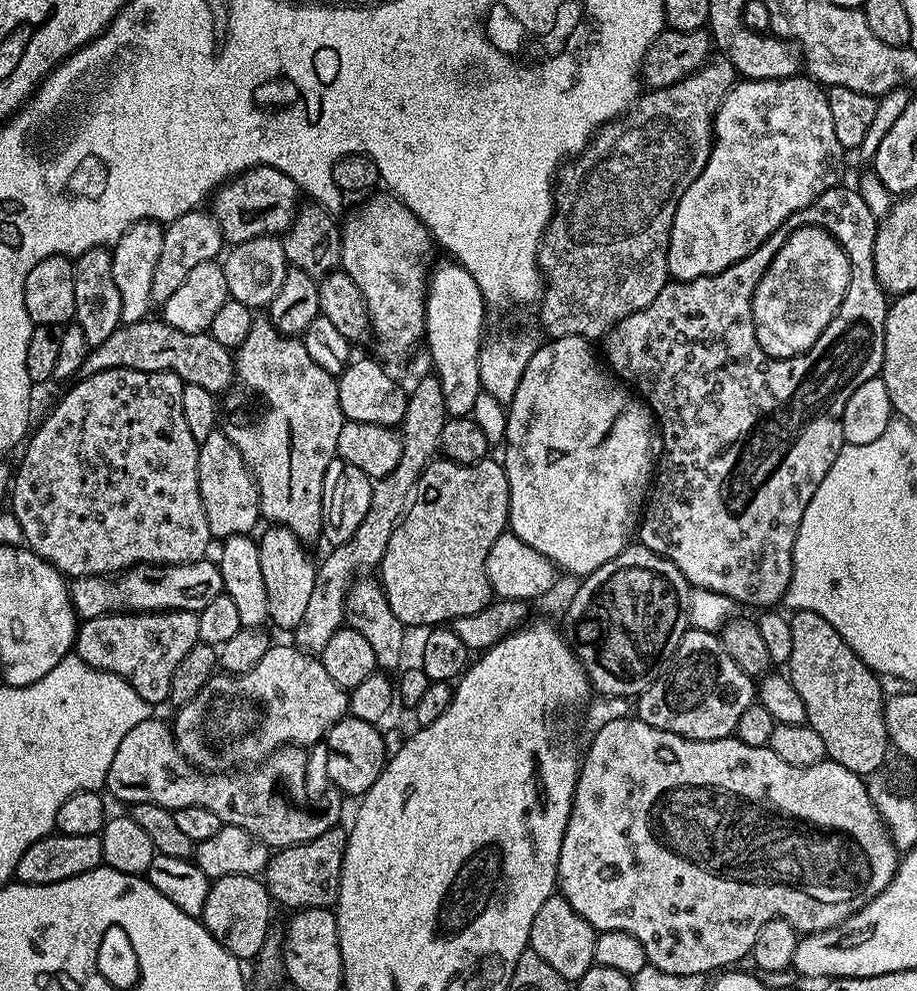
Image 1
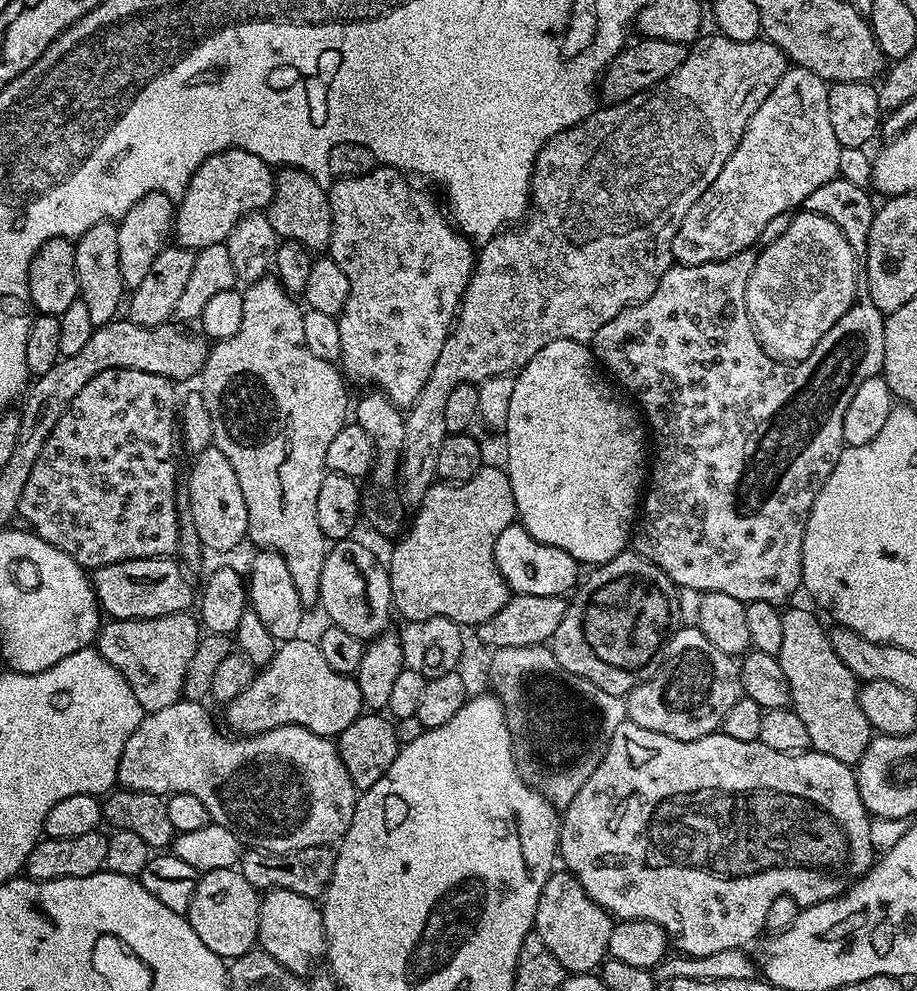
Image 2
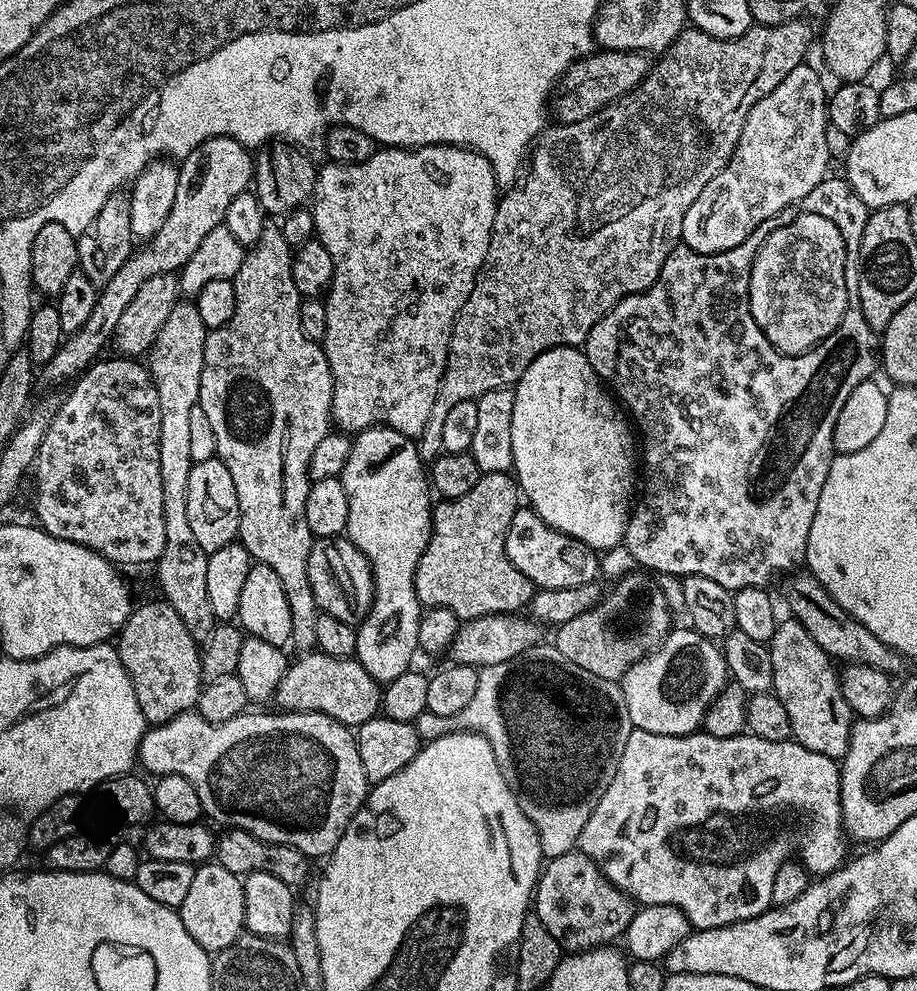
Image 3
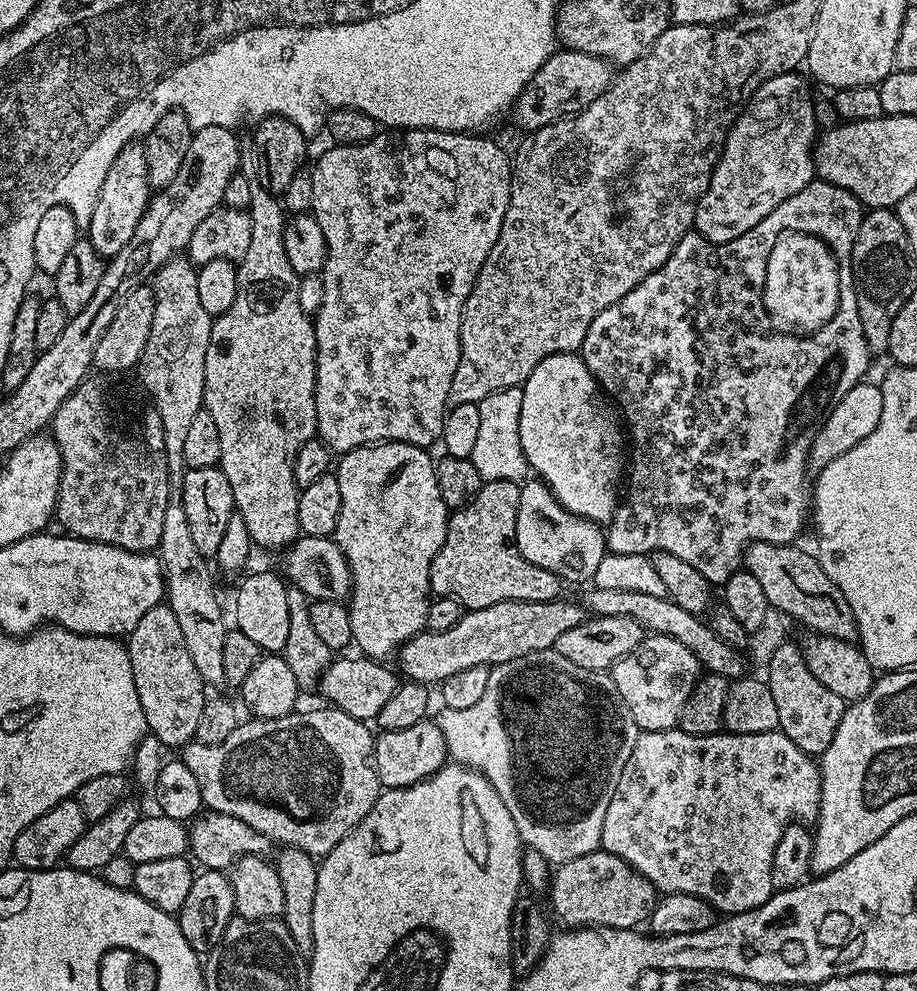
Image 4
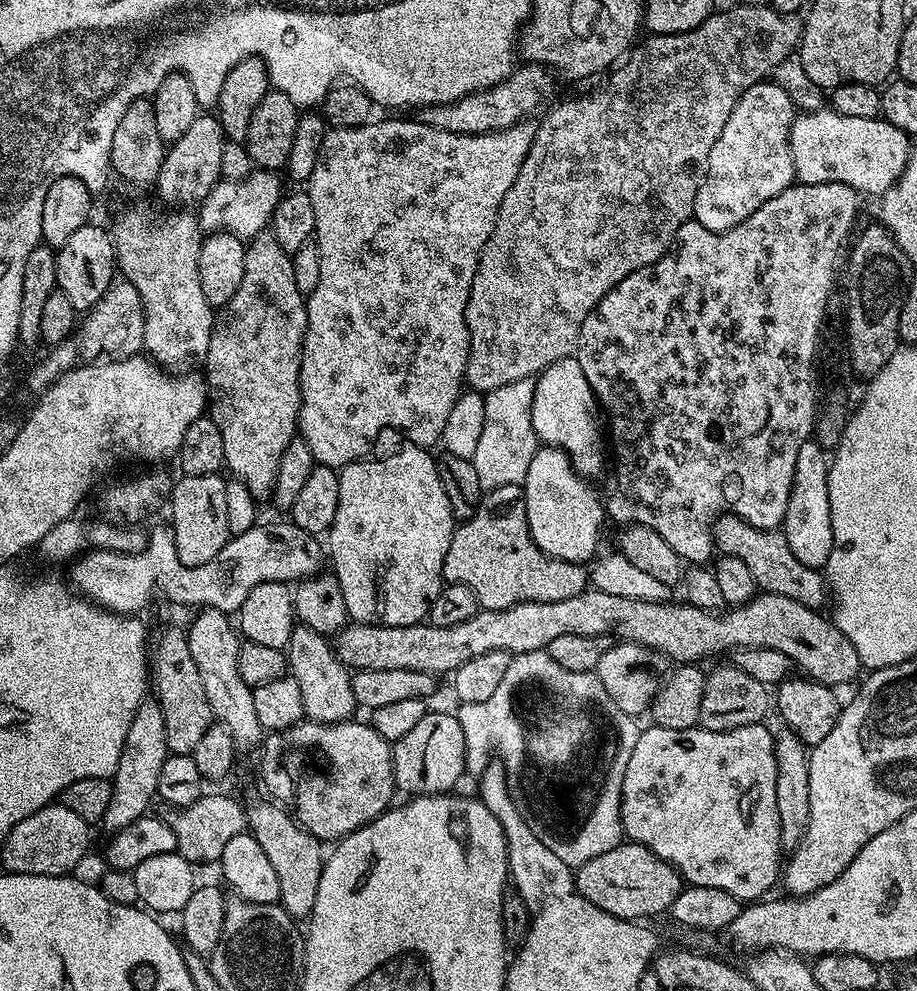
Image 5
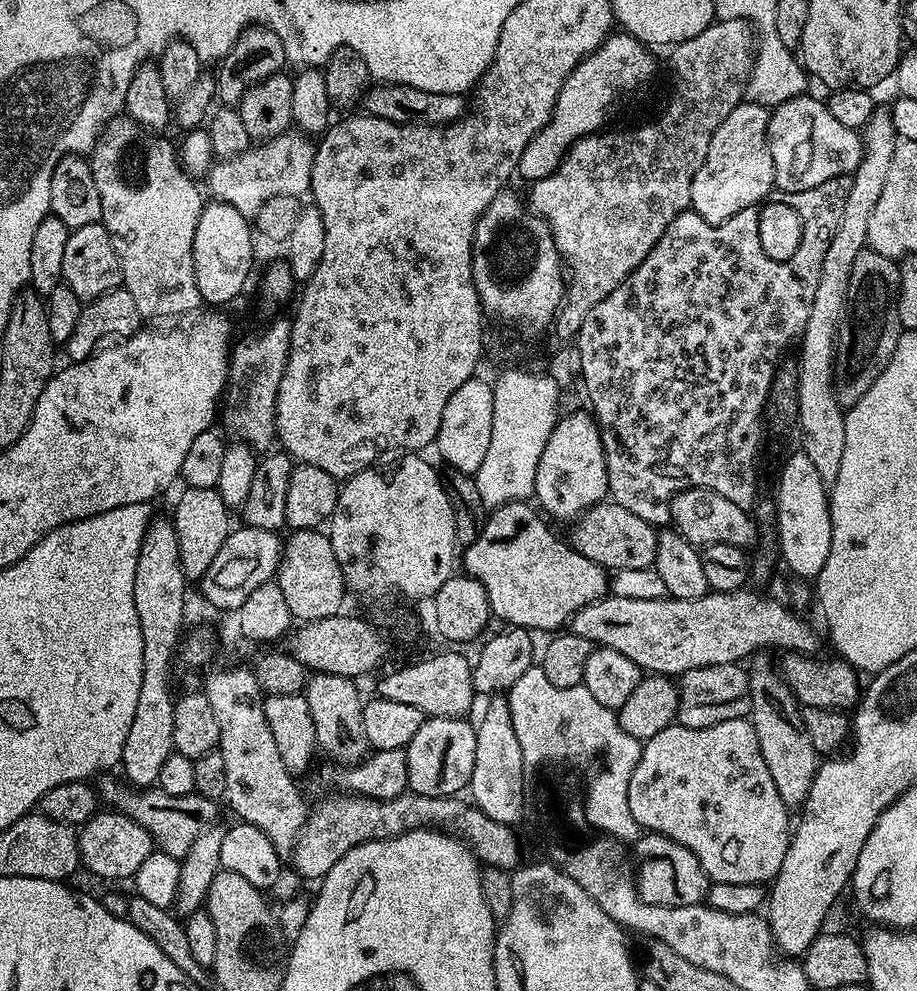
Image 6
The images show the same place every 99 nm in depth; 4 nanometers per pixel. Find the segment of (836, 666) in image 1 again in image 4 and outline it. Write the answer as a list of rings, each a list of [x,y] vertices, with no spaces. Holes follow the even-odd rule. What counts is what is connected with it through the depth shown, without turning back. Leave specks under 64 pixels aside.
[[[799,643],[780,644],[773,650],[768,660],[766,683],[778,709],[779,731],[784,732],[798,750],[819,758],[830,742],[834,742],[834,732],[838,730],[838,722],[842,722],[846,701],[818,682],[806,666],[804,649]]]

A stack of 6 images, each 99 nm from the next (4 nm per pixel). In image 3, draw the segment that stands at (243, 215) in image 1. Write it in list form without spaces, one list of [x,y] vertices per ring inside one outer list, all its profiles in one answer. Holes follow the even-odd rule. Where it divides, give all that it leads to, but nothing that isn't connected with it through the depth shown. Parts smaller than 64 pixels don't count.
[[[215,136],[183,157],[179,170],[174,206],[170,206],[170,214],[158,234],[135,249],[118,273],[101,285],[93,313],[87,318],[86,325],[73,336],[67,337],[60,345],[59,352],[41,367],[40,376],[43,381],[45,379],[50,384],[60,384],[77,379],[101,355],[100,350],[106,340],[109,341],[115,335],[122,313],[134,299],[140,286],[156,275],[179,273],[184,264],[190,262],[190,254],[194,254],[194,250],[202,246],[202,238],[206,238],[210,230],[223,224],[226,210],[230,210],[230,202],[234,202],[238,194],[249,191],[251,184],[248,183],[252,180],[252,172],[254,173],[254,156],[234,137]]]

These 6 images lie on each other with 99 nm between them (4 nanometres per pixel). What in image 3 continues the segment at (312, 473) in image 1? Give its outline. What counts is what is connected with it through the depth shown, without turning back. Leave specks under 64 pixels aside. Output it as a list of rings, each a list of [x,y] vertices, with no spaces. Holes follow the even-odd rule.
[[[265,227],[262,238],[247,249],[242,266],[238,274],[232,280],[234,286],[234,318],[223,324],[221,328],[211,329],[206,338],[206,346],[202,354],[202,386],[200,387],[200,402],[202,410],[206,410],[206,418],[210,423],[218,441],[216,451],[219,460],[230,470],[230,478],[234,478],[234,490],[238,490],[238,510],[240,511],[240,534],[239,543],[252,555],[253,561],[258,564],[270,566],[274,574],[278,574],[282,582],[282,591],[286,594],[286,602],[290,602],[290,641],[291,647],[296,647],[297,653],[313,651],[318,642],[318,618],[321,611],[315,602],[314,591],[310,588],[310,579],[307,574],[307,559],[310,557],[311,546],[314,541],[310,526],[306,526],[306,494],[308,493],[310,470],[310,454],[318,447],[318,442],[326,438],[326,434],[333,427],[332,422],[332,399],[334,398],[334,382],[330,374],[330,362],[326,362],[326,354],[323,347],[317,341],[306,338],[300,321],[301,296],[298,294],[298,286],[294,286],[294,274],[292,273],[292,257],[294,249],[282,238],[279,227]]]

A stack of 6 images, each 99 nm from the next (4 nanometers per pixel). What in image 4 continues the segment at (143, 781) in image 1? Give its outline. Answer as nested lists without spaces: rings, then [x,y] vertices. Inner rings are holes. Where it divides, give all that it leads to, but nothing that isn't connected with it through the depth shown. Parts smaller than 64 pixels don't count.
[[[331,706],[323,707],[312,708],[309,712],[297,710],[282,718],[266,718],[265,720],[248,718],[245,724],[244,721],[237,723],[234,734],[229,734],[222,742],[217,744],[191,742],[184,745],[182,759],[186,766],[190,766],[194,778],[198,778],[198,787],[202,790],[204,808],[210,812],[226,813],[241,819],[242,822],[246,822],[246,826],[254,826],[254,830],[258,830],[258,834],[266,834],[277,845],[297,848],[310,854],[313,858],[328,856],[330,850],[334,850],[334,846],[338,846],[338,842],[342,842],[342,838],[346,838],[346,834],[350,834],[354,830],[354,826],[358,826],[358,822],[362,822],[362,818],[366,818],[366,814],[370,814],[370,810],[380,797],[382,789],[376,767],[372,761],[376,742],[374,732],[368,729],[371,727],[363,720],[350,718],[350,714],[346,714],[342,710]]]

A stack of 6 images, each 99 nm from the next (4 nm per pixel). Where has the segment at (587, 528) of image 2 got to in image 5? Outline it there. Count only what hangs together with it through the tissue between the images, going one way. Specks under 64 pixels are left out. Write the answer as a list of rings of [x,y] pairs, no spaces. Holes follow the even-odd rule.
[[[575,355],[554,362],[545,372],[540,373],[536,381],[532,421],[537,441],[561,448],[572,459],[572,465],[581,476],[593,478],[598,475],[604,468],[604,448],[606,452],[602,409],[596,403],[590,382],[586,382],[586,374],[582,374],[582,366],[576,361]]]

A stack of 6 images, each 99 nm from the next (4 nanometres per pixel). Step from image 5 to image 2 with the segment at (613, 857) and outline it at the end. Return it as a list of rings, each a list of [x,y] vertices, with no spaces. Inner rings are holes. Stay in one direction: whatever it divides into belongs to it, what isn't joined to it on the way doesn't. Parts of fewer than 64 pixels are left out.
[[[567,870],[553,871],[546,886],[542,886],[542,894],[538,898],[538,910],[534,931],[546,942],[554,958],[562,962],[565,973],[592,974],[599,969],[608,956],[610,946],[610,930],[614,923],[612,913],[606,911]]]

